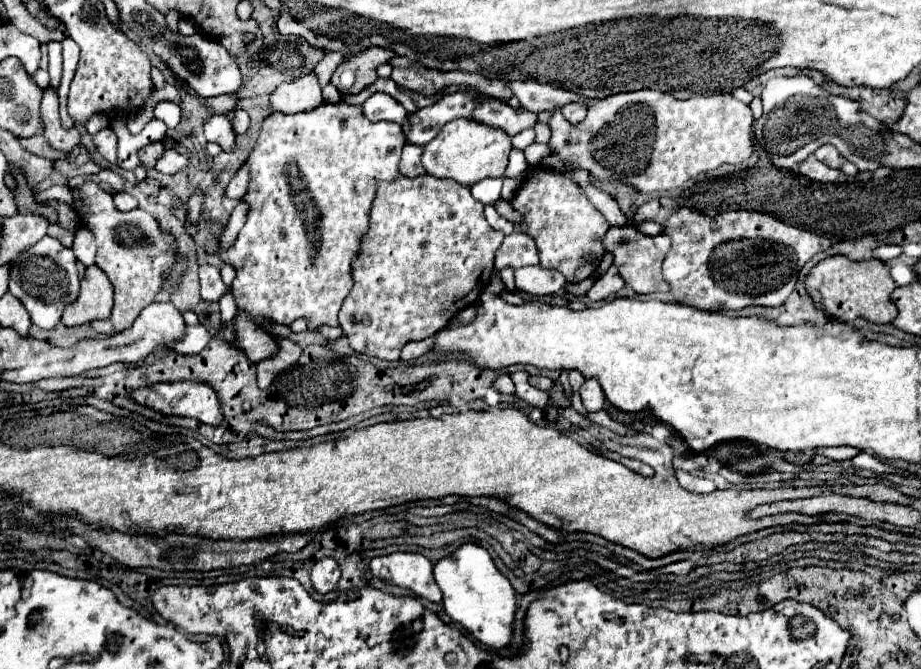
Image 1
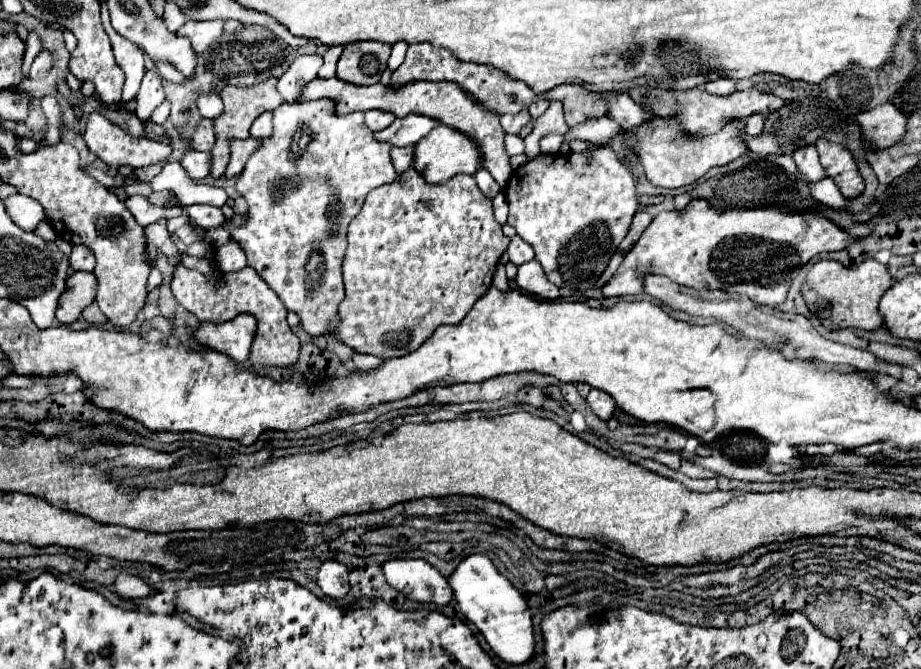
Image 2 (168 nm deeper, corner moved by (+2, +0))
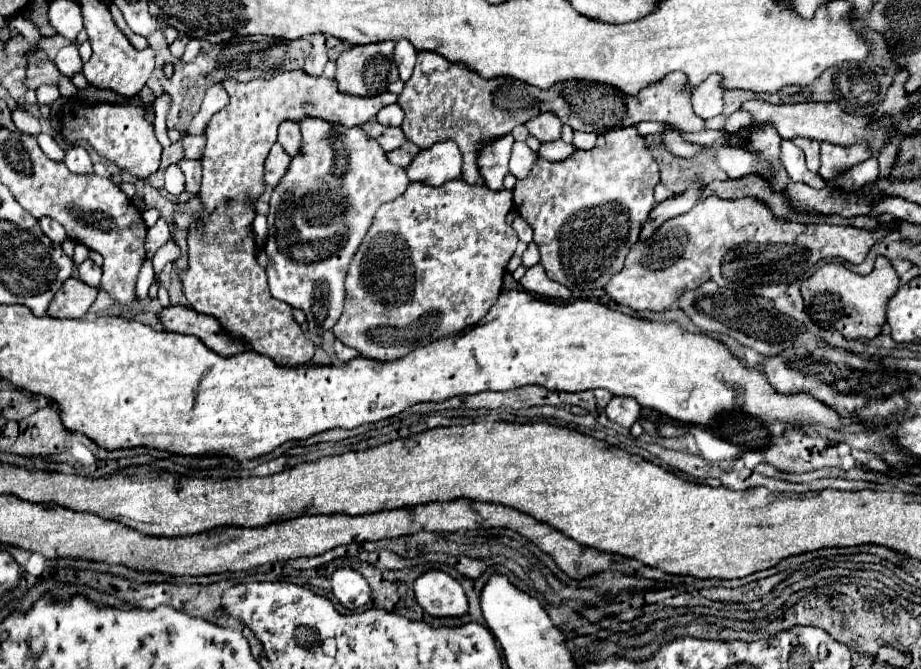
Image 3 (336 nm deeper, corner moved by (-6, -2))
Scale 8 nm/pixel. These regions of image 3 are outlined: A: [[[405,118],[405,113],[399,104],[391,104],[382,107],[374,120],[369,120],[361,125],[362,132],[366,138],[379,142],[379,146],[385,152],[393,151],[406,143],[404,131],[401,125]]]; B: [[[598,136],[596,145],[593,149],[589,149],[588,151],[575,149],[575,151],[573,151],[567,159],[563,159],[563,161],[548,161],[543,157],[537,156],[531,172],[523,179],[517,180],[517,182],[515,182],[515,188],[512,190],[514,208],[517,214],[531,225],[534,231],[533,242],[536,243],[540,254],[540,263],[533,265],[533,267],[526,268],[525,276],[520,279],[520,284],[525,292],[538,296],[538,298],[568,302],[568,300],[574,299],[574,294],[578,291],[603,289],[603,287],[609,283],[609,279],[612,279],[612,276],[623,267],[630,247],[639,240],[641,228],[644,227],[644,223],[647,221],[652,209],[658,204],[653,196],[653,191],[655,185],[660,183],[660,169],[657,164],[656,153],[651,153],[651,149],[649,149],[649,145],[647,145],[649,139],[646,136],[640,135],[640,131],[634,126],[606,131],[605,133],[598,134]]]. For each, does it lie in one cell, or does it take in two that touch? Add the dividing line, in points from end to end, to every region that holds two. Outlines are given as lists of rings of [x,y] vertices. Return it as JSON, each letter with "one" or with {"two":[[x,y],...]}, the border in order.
{"A":{"two":[[374,120],[376,119],[381,124],[400,128]]},"B":{"two":[[540,263],[544,272],[552,280],[560,282],[573,294]]}}

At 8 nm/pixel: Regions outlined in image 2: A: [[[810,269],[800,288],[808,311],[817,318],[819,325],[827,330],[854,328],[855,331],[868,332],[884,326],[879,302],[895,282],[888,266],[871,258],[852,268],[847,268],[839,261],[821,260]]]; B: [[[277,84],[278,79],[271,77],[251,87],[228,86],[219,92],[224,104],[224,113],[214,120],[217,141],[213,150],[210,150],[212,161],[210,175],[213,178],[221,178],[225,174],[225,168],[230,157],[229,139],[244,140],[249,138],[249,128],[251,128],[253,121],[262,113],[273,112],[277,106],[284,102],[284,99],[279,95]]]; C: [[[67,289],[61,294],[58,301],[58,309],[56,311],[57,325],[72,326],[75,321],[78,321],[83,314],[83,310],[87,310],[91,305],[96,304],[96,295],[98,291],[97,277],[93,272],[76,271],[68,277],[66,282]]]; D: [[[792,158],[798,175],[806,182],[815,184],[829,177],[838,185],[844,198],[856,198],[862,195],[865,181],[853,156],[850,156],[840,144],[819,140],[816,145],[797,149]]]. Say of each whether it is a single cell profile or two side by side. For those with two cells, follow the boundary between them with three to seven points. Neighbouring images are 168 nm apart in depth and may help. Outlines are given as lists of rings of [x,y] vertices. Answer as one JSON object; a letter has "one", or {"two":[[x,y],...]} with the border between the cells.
{"A":"one","B":"one","C":"one","D":{"two":[[816,145],[820,165],[827,176]]}}

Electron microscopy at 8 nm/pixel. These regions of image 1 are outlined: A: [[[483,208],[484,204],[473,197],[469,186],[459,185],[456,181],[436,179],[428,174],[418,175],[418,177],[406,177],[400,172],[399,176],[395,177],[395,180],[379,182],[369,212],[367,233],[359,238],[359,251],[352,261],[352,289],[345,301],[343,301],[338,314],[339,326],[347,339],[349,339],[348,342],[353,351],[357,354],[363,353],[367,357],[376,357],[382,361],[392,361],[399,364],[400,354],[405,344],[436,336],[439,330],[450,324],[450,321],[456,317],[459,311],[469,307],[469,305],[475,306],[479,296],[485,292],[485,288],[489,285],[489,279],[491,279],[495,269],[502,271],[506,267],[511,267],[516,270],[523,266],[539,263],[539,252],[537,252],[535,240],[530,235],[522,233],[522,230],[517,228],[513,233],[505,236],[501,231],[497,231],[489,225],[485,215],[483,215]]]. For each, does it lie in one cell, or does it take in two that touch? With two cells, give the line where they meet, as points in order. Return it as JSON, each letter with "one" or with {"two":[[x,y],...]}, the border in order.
{"A":{"two":[[505,236],[494,255],[495,268]]}}

